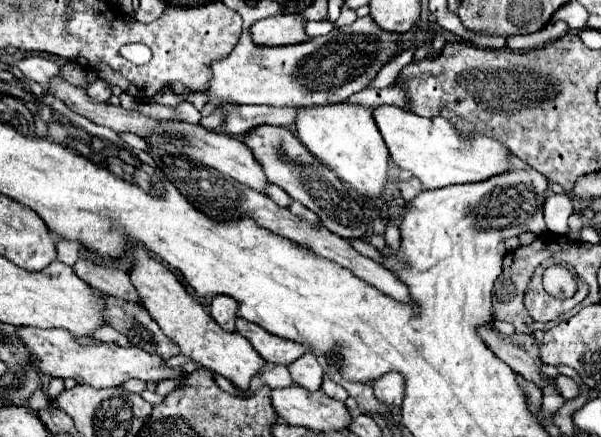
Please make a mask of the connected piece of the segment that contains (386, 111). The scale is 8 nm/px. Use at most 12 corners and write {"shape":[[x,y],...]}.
{"shape":[[396,105],[372,115],[424,189],[510,171],[508,149]]}

